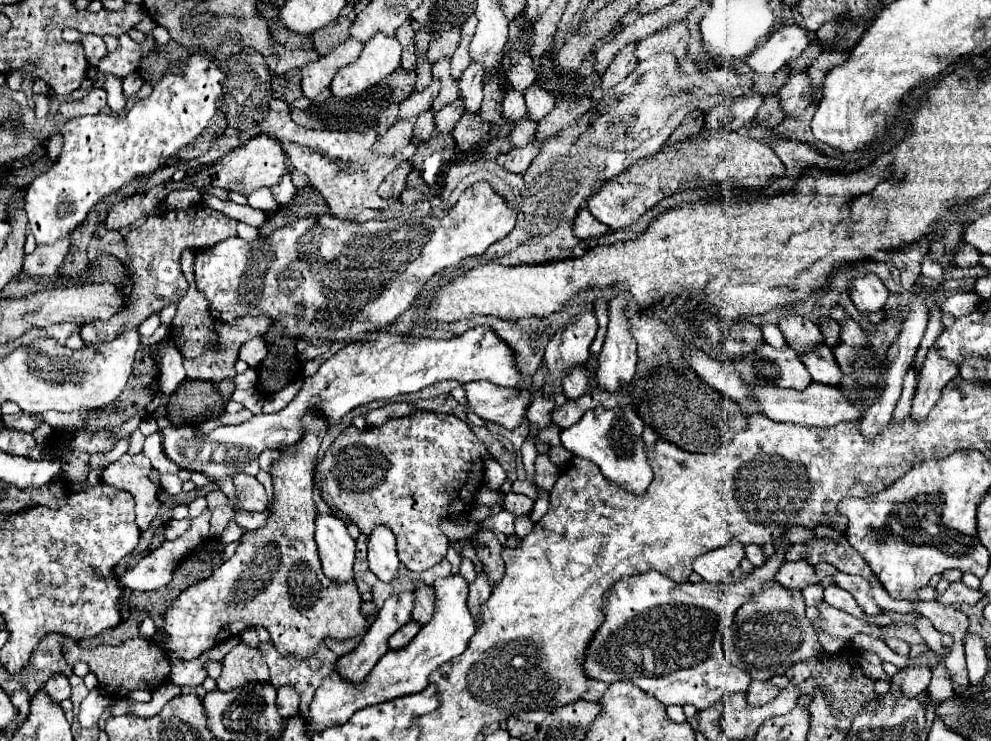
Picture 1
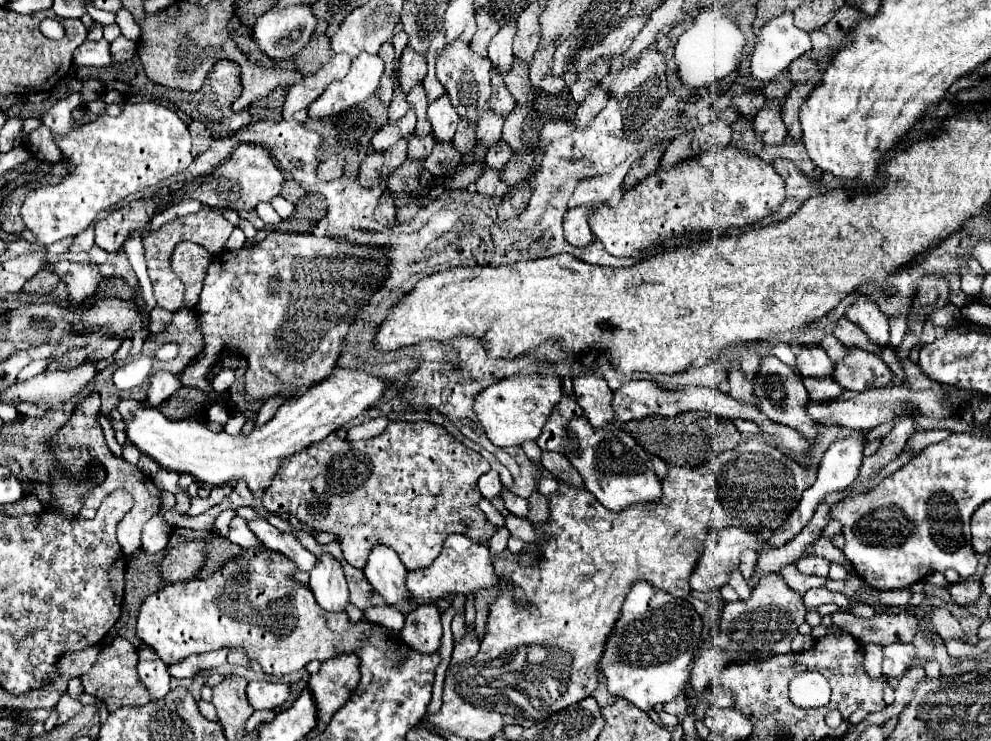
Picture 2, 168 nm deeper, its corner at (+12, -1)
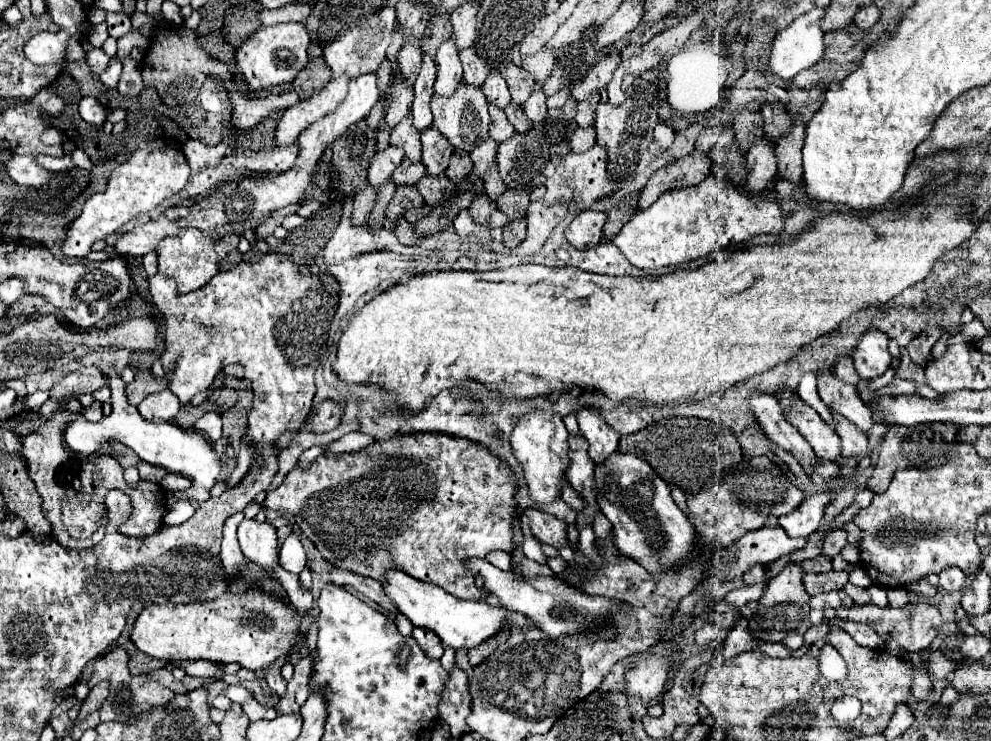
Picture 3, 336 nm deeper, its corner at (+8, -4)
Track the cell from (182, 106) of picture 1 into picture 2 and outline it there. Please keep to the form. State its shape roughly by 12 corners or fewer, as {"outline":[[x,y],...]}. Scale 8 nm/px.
{"outline":[[125,104],[55,138],[71,174],[27,194],[31,280],[47,246],[193,162],[187,124]]}

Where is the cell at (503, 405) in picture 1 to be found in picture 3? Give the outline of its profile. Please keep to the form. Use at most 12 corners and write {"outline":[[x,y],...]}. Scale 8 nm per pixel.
{"outline":[[535,409],[511,433],[531,499],[551,503],[567,469],[563,419]]}

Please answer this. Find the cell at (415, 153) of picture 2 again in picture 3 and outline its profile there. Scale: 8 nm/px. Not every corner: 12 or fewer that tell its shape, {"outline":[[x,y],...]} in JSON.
{"outline":[[403,161],[393,181],[417,183],[427,171],[421,161]]}

